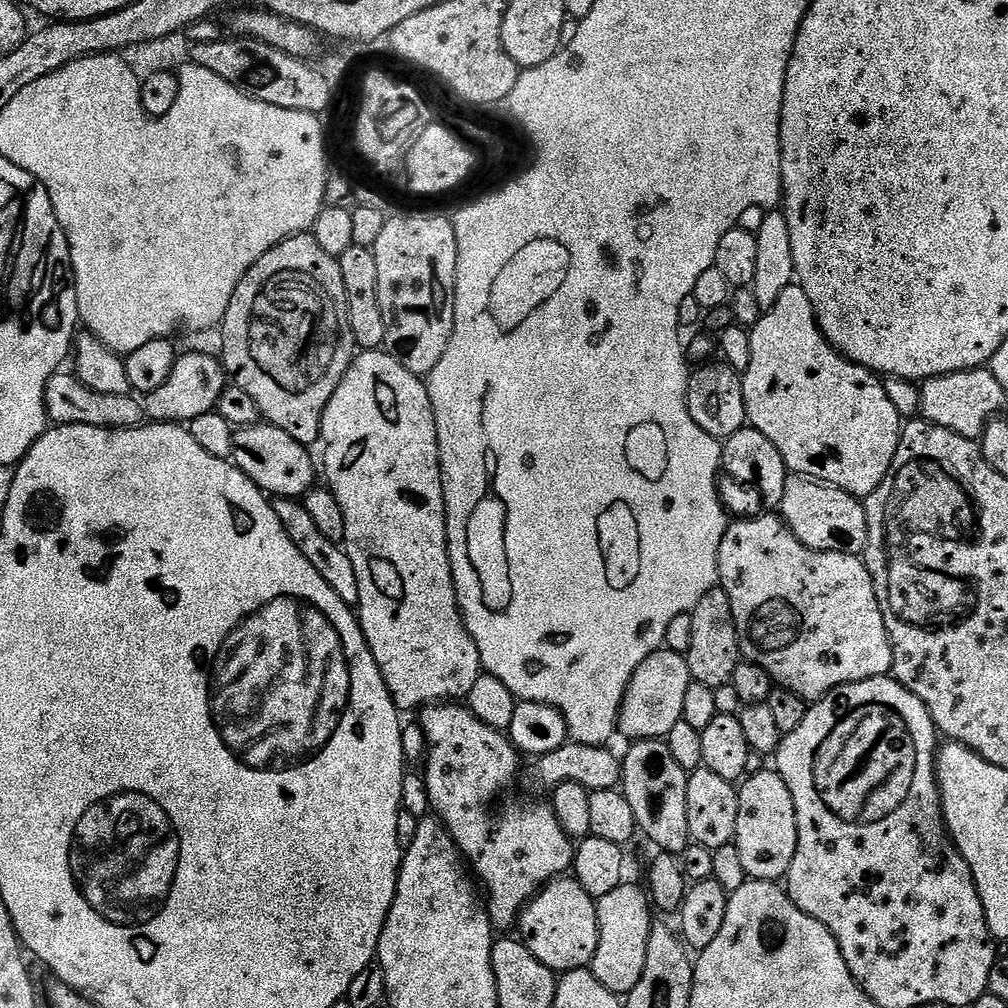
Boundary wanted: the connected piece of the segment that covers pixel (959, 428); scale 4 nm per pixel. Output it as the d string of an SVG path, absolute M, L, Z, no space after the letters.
M987 367L971 368L965 372L951 372L945 376L935 376L933 380L923 381L920 393L922 406L920 416L929 424L937 424L946 430L954 430L954 434L962 434L966 438L979 441L989 420L997 415L1000 403L1006 400L1002 386L998 386L998 378Z

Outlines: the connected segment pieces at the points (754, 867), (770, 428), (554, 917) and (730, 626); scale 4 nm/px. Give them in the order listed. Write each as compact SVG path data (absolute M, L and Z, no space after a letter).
M765 770L747 777L738 791L738 826L734 843L742 858L742 867L751 879L783 881L798 850L798 818L794 798L790 798L790 786L782 782L779 772Z
M799 283L786 286L778 302L761 316L756 325L751 325L750 370L742 373L748 424L778 446L789 473L841 488L857 498L874 494L894 462L902 431L902 418L886 398L884 380L869 368L847 360L829 344Z
M575 878L551 880L525 906L518 921L518 936L524 945L557 974L588 968L598 950L598 914L596 901Z
M717 586L702 594L702 602L698 602L698 606L694 606L691 613L694 635L686 659L693 681L713 690L718 686L732 683L734 670L742 663L742 657L738 626L734 622L734 610L730 606L730 598L724 593L723 588Z

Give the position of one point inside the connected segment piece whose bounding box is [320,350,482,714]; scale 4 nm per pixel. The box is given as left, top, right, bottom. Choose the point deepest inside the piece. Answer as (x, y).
(381, 459)

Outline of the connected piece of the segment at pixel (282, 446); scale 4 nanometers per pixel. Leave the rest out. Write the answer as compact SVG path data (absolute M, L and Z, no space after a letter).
M261 422L233 431L232 460L262 491L272 498L304 498L318 480L318 464L312 461L309 445L298 442L278 426Z

